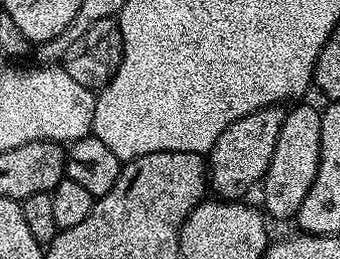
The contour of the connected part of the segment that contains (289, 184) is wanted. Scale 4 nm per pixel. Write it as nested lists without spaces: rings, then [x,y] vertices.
[[[297,103],[285,111],[282,134],[278,134],[278,146],[274,146],[274,158],[270,158],[268,173],[264,175],[262,181],[262,189],[264,188],[262,208],[273,221],[274,219],[291,221],[298,214],[318,174],[322,138],[321,109],[311,108],[304,103]]]

